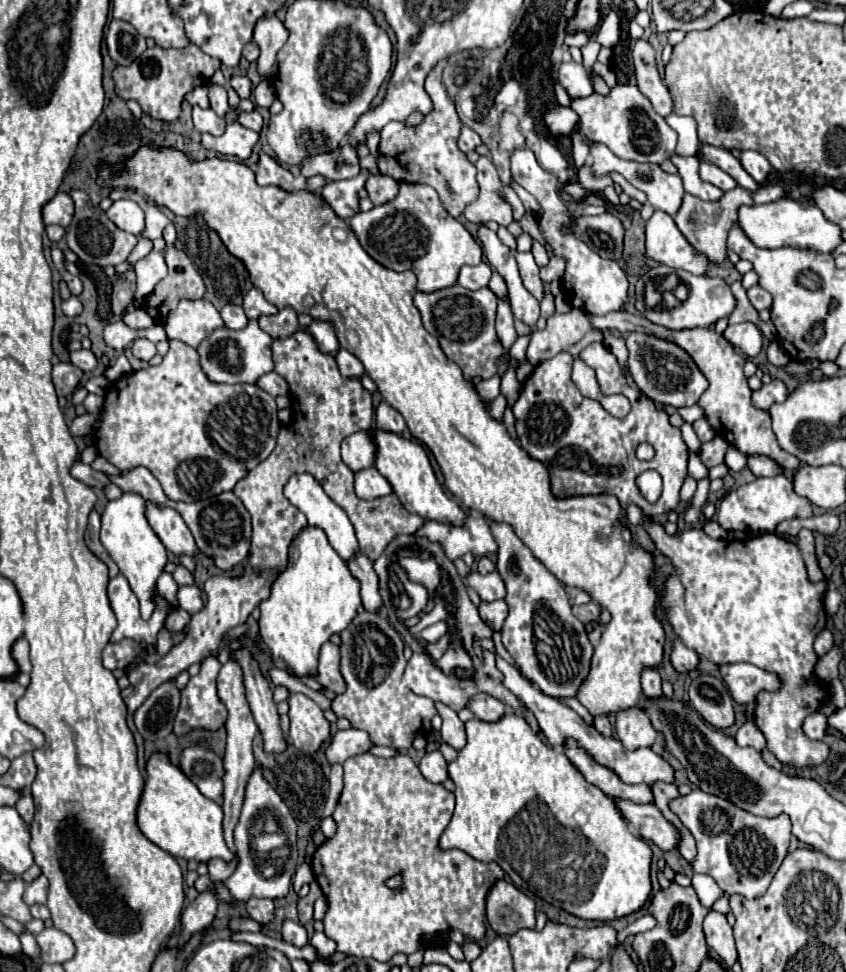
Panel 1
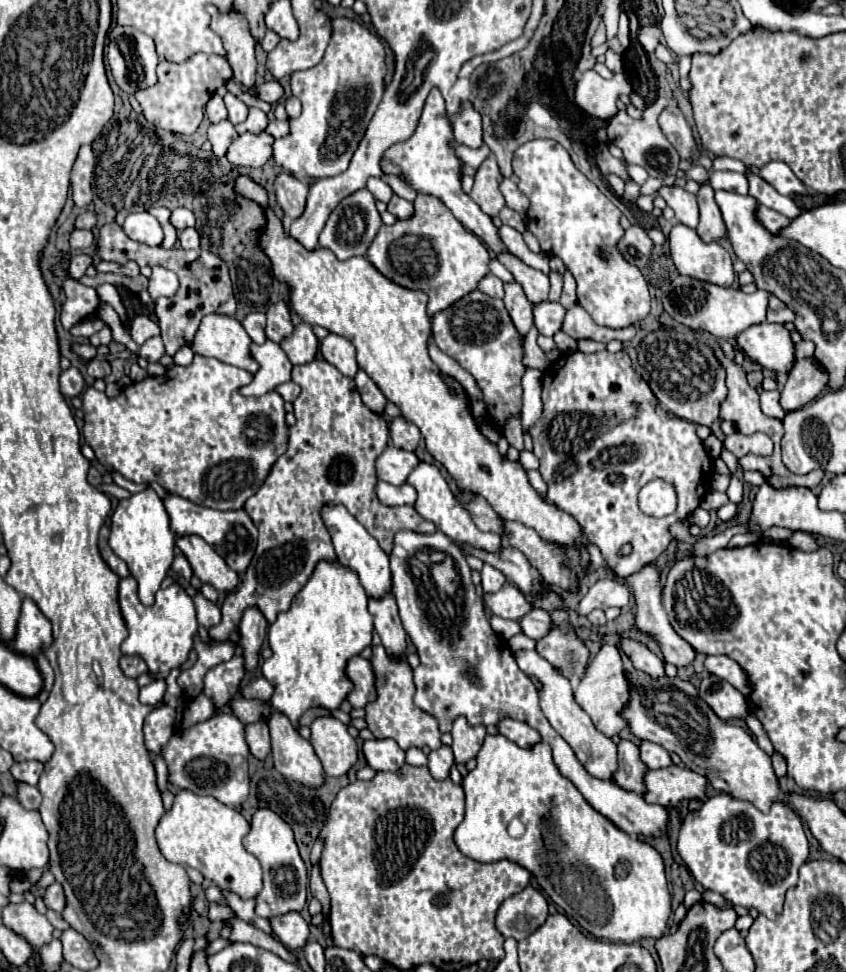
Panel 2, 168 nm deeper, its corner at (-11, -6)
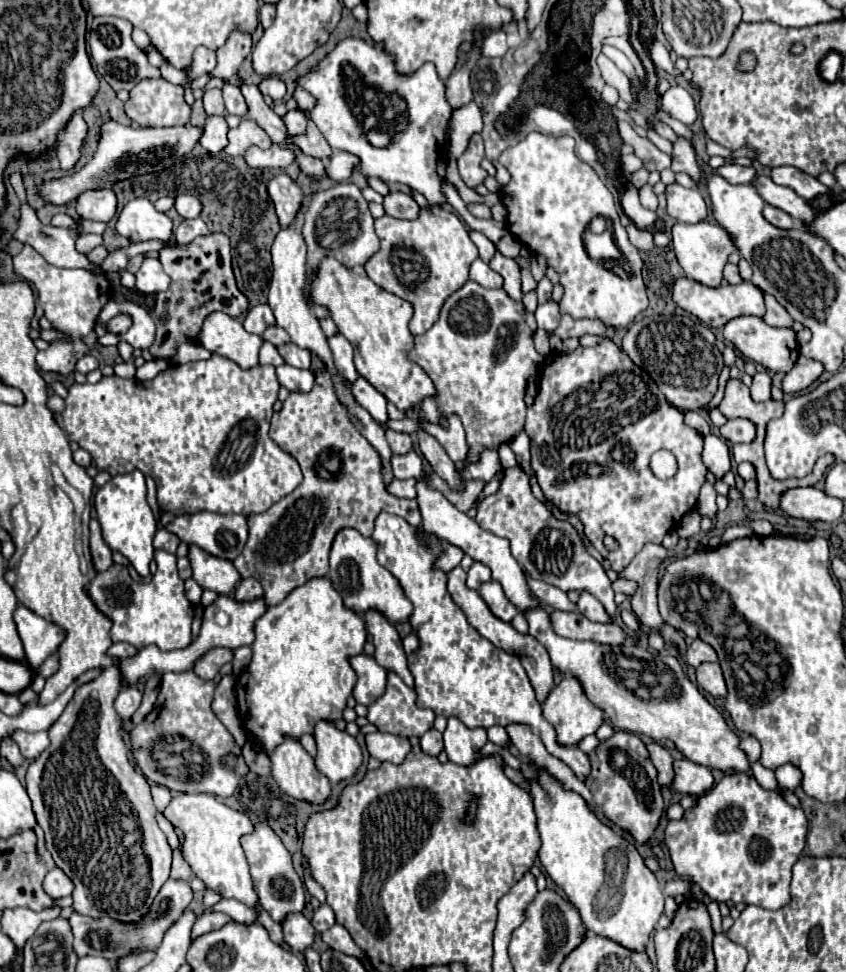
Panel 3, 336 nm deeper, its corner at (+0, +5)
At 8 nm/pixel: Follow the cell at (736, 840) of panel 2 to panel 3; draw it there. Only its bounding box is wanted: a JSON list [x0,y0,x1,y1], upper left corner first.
[666,773,808,909]

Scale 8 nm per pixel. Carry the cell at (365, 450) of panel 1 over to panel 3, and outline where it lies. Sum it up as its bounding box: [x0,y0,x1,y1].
[392,451,424,479]

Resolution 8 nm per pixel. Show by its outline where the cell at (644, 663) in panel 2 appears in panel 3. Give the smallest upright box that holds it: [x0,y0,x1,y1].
[476,467,616,615]

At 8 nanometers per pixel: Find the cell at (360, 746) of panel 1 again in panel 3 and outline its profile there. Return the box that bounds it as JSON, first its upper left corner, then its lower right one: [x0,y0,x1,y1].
[366,731,412,765]

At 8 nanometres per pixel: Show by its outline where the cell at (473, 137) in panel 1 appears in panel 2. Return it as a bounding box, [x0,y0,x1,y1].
[453,102,483,148]

